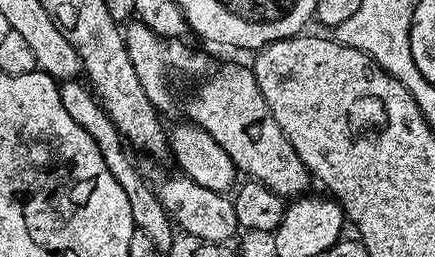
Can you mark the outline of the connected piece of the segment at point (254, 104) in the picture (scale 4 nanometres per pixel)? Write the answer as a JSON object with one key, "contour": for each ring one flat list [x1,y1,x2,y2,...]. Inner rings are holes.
{"contour":[[140,22,130,23,124,29,124,34,125,44,129,47,131,66,135,66,135,74,139,74,139,82,143,82,143,90,147,90,147,98,151,98,158,113,166,117,179,116,175,118,201,127,231,156,237,168,246,177,265,184,271,190,275,190,275,194,283,198,296,198,310,191,310,174,299,154,295,154,283,130,279,130,279,122,275,122,259,90,259,82,253,77,252,67,225,64,221,68,220,62,215,57,208,56,197,48,188,48,184,44,186,42,184,39,157,36,155,30]]}

